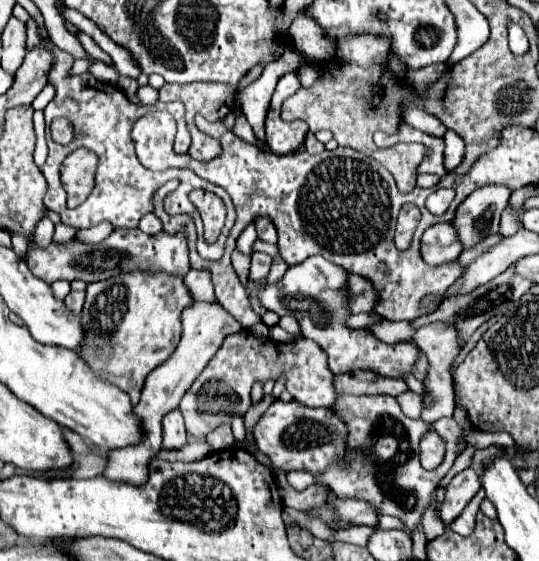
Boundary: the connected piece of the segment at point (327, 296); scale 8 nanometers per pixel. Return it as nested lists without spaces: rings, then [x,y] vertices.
[[[313,255],[305,259],[299,265],[293,265],[287,269],[285,277],[281,279],[281,287],[277,285],[265,285],[259,293],[261,303],[265,309],[275,311],[279,317],[291,315],[299,321],[303,337],[313,339],[315,343],[321,343],[329,355],[329,369],[333,373],[349,373],[349,371],[373,371],[381,377],[391,379],[403,379],[409,375],[415,367],[415,363],[421,357],[421,349],[413,341],[401,341],[397,345],[383,343],[367,329],[351,329],[347,327],[347,319],[351,317],[349,305],[349,279],[347,271],[335,263],[329,263],[321,255]]]

